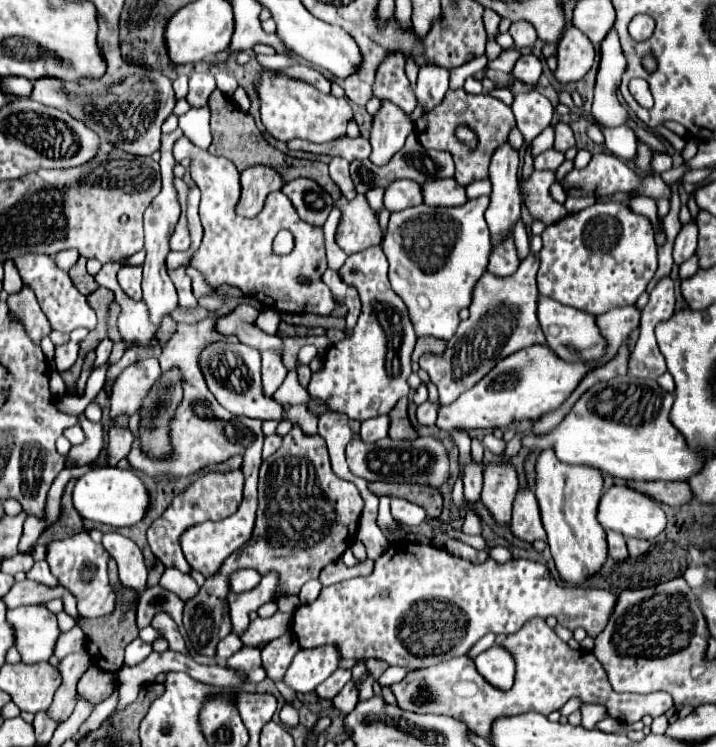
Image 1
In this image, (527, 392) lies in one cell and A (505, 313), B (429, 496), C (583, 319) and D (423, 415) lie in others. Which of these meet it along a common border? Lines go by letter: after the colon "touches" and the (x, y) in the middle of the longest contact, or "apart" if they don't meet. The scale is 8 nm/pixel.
A: touches (491, 369)
B: apart
C: touches (569, 361)
D: touches (436, 415)

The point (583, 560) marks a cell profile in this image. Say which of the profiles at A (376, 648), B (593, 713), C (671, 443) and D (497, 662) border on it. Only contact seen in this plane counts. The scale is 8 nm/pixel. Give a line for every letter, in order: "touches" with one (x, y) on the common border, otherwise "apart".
A: touches (570, 584)
B: apart
C: touches (570, 464)
D: apart

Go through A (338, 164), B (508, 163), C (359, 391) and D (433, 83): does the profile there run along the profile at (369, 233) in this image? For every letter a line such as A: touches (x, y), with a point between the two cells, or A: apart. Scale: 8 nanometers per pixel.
A: touches (349, 200)
B: apart
C: touches (364, 250)
D: apart

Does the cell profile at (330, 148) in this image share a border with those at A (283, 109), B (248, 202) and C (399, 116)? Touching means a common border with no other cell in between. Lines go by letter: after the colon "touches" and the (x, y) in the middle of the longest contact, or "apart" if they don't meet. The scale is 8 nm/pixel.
A: touches (315, 142)
B: apart
C: touches (370, 147)

